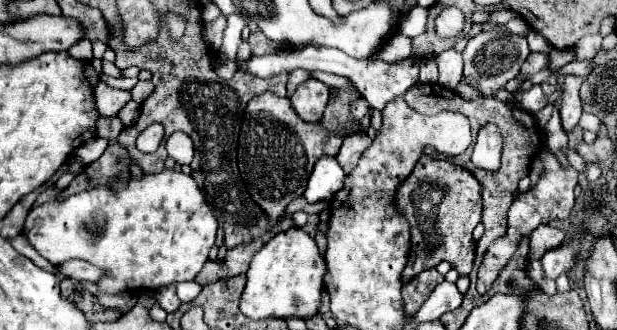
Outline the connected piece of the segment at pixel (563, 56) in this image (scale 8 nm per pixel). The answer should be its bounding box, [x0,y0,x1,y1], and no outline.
[549,48,577,71]

